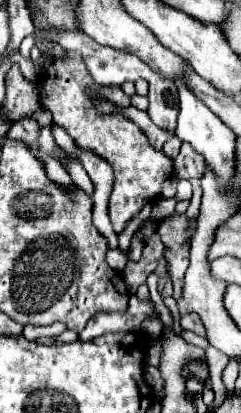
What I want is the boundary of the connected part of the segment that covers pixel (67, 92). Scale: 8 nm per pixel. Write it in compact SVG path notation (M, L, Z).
M67 52L65 58L55 58L53 64L41 76L39 90L41 104L53 114L53 122L63 126L81 150L91 150L105 158L115 170L115 188L109 200L109 218L117 234L121 234L129 220L151 200L161 194L161 184L173 176L173 160L163 150L153 150L147 136L135 122L123 114L103 114L95 108L93 98L87 94L87 86L95 86L89 80L89 72L79 52Z

